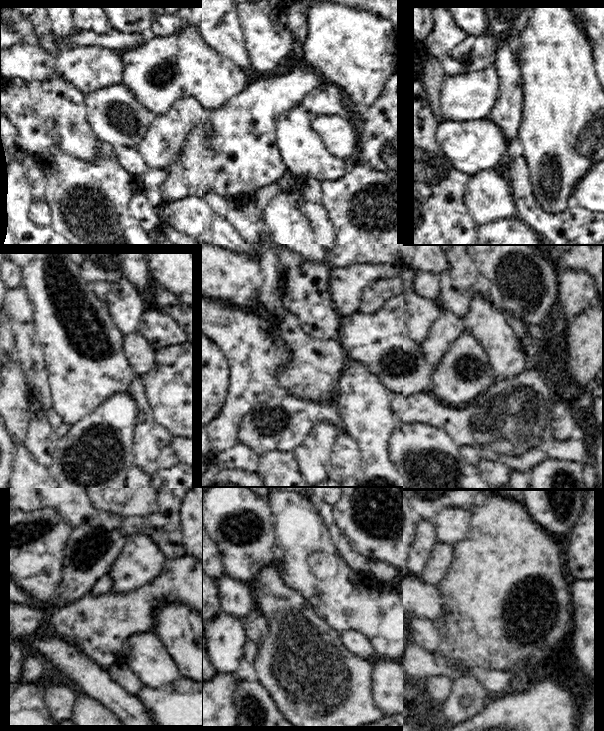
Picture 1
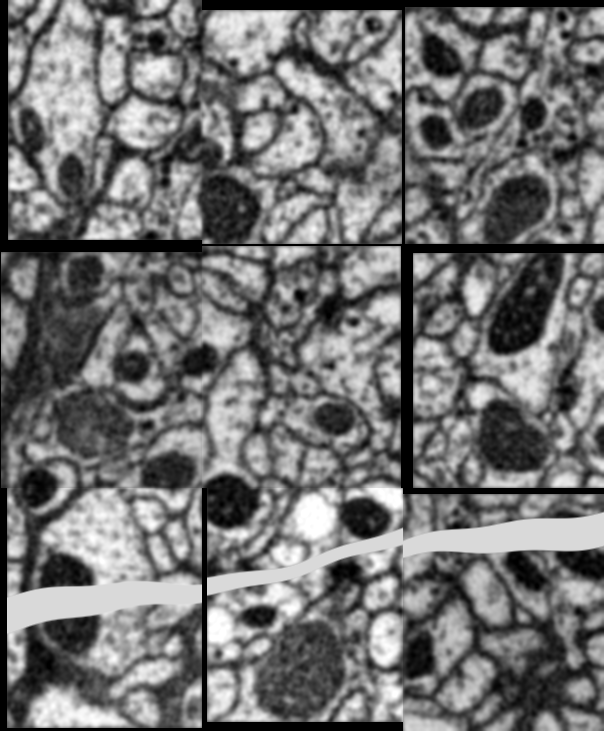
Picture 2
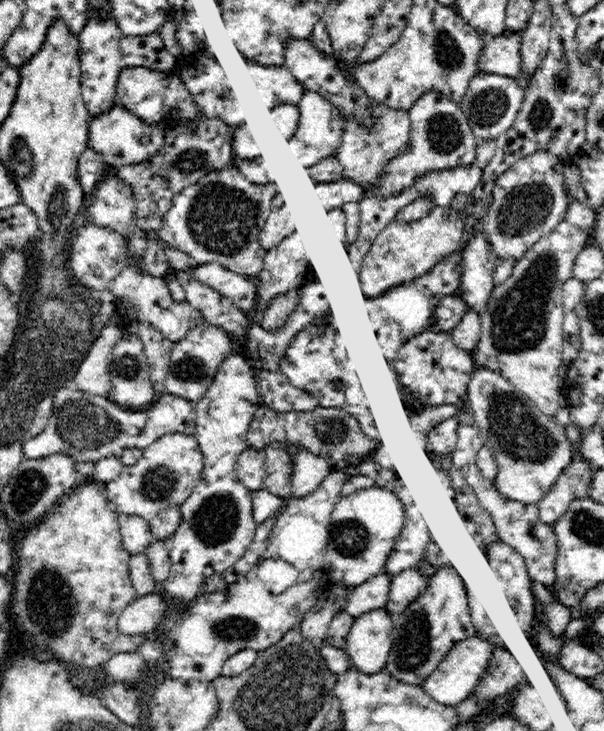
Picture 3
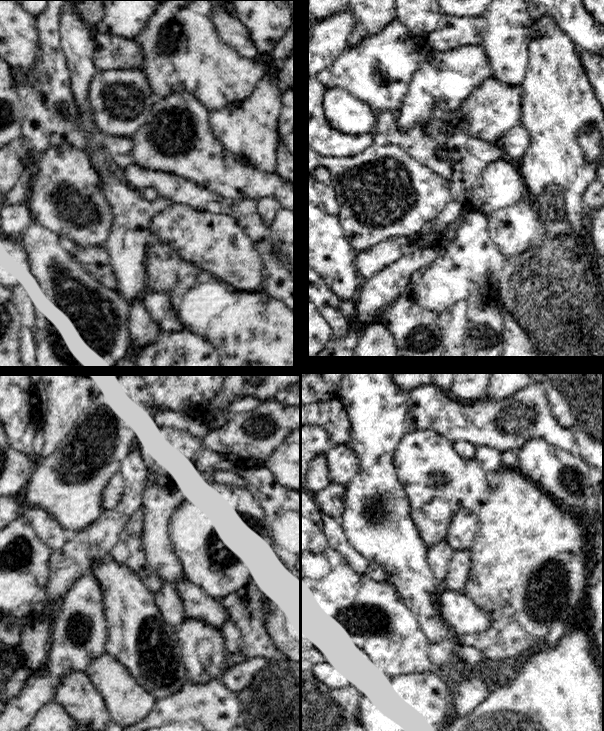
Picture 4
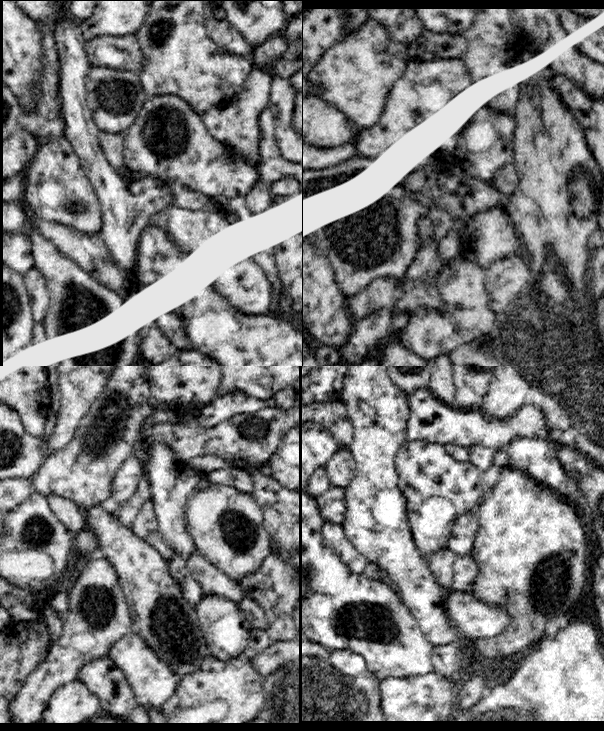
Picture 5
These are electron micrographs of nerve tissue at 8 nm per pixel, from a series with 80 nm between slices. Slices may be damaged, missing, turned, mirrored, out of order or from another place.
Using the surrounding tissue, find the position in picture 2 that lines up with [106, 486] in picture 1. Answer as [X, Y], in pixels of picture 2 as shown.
[495, 472]

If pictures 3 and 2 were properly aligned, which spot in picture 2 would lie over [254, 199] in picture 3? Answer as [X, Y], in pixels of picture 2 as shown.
[263, 191]

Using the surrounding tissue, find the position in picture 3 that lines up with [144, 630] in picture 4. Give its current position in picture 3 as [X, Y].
[431, 613]

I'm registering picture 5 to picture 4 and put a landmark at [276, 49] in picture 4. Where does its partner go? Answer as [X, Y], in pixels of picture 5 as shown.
[268, 44]

